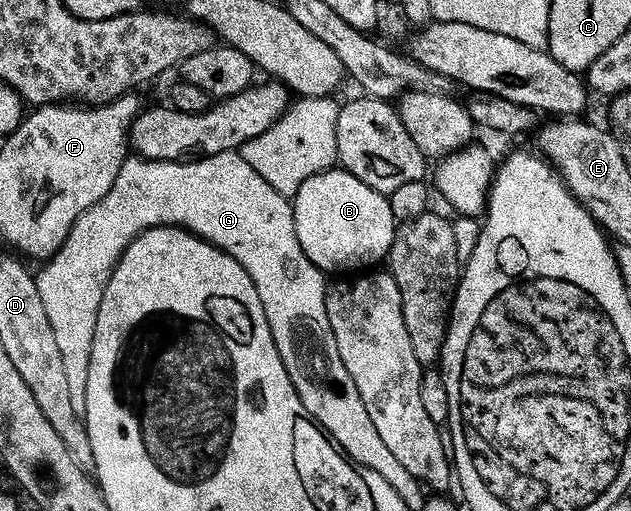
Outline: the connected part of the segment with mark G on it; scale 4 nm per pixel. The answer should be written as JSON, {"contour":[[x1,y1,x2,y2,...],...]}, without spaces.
{"contour":[[233,150,214,156,201,156,188,162,147,161,137,155,127,156,108,195,104,195,104,199,100,199,79,215,64,243,43,264,46,266,40,271,37,270,34,282,40,291,44,311,48,314,48,323,52,323,52,331,56,331,56,344,60,346,60,356,68,378,68,399,72,399,72,408,81,414,86,412,90,348,92,335,96,331,96,311,100,307,104,287,130,240,157,225,175,225,187,229,190,233,212,242,226,254,232,255,244,267,256,286,257,295,260,296,268,327,272,331,272,339,276,343,276,351,307,413,335,442,351,441,350,446,344,449,344,453,354,464,363,465,384,475,384,479,388,479,388,483,396,487,413,486,414,477,408,475,408,471,404,471,404,467,396,460,396,455,388,451,384,439,376,435,376,426,368,416,364,399,360,399,360,391,356,391,352,375,348,375,344,363,340,363,340,355,336,351,336,337,328,322,326,307,328,287,326,282,324,283,325,276,323,270,315,267,307,259,303,248,300,247,295,231,293,204,289,198,280,195,274,187,261,179,260,175,245,163,242,155]]}

